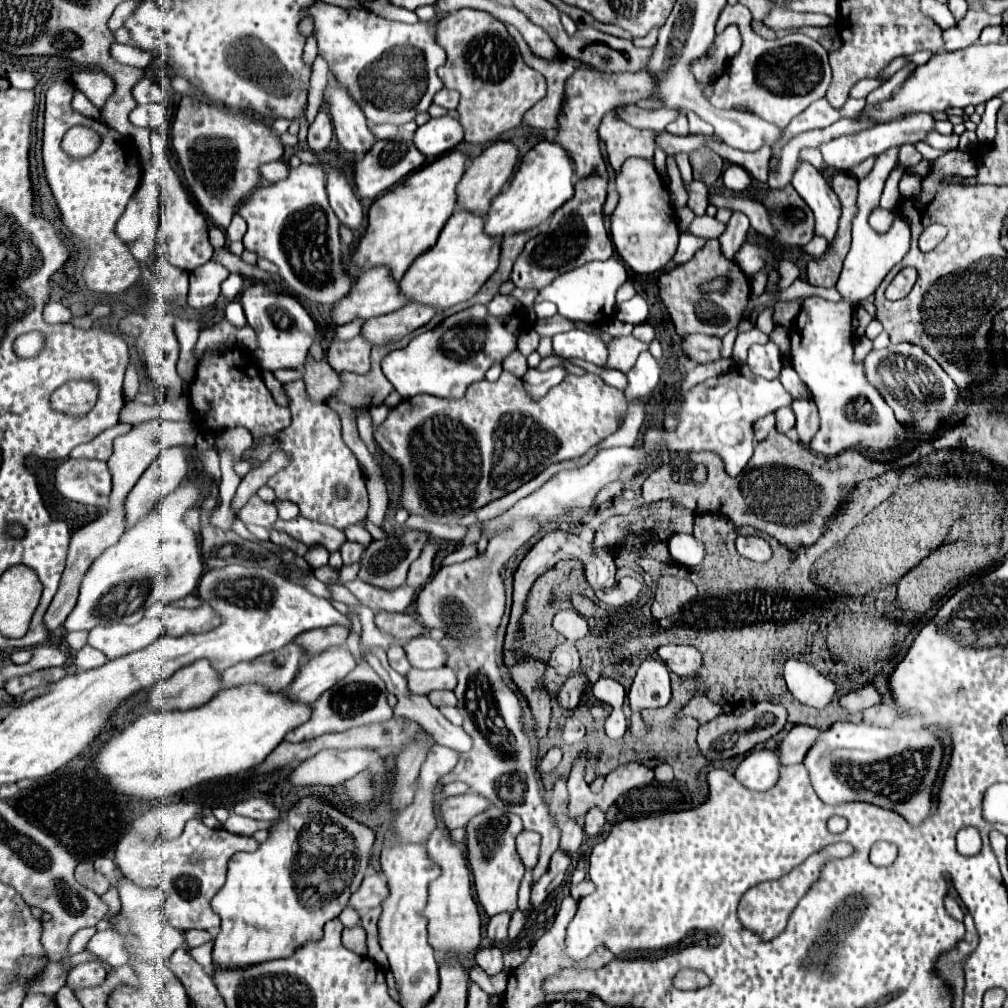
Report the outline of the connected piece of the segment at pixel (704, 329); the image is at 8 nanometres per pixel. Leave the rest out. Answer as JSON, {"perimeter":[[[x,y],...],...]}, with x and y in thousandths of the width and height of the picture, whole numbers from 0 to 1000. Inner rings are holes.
{"perimeter":[[[703,238],[695,248],[691,248],[684,260],[674,262],[664,270],[658,270],[652,278],[652,284],[654,284],[654,296],[658,298],[664,313],[670,321],[670,329],[674,333],[695,329],[701,333],[717,335],[723,327],[731,325],[745,292],[741,272],[727,258],[719,256],[715,252],[715,246],[709,246],[709,238]],[[709,274],[721,274],[725,280],[723,288],[719,292],[695,292],[693,282],[707,278]]]}

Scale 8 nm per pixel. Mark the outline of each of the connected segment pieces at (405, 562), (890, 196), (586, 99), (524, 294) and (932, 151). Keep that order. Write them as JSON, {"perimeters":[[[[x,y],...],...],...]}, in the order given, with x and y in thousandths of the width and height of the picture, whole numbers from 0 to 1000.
{"perimeters":[[[[402,526],[398,532],[388,532],[384,536],[370,536],[366,540],[366,544],[362,546],[362,550],[358,552],[354,573],[372,583],[378,583],[378,585],[392,585],[392,583],[400,581],[402,573],[404,573],[404,565],[406,565],[408,558],[418,550],[420,542],[424,540],[424,534],[426,534],[426,530],[422,530],[422,528]]],[[[888,165],[886,171],[880,175],[878,179],[878,187],[874,192],[874,206],[878,208],[888,208],[890,206],[890,198],[892,198],[892,179],[898,173],[898,165]]],[[[576,62],[561,85],[563,87],[559,97],[559,107],[553,115],[555,127],[549,139],[551,143],[559,145],[564,151],[566,161],[570,163],[572,177],[584,175],[586,171],[600,171],[600,161],[594,149],[594,133],[592,133],[596,117],[610,105],[632,103],[634,99],[640,99],[646,93],[650,81],[640,71],[616,71],[616,73],[596,71],[590,65]]],[[[511,286],[509,290],[507,290],[507,294],[511,294],[517,302],[521,302],[521,304],[527,304],[529,300],[531,300],[531,296],[533,296],[533,288],[519,288],[519,286]]],[[[912,141],[912,143],[908,143],[908,145],[910,145],[910,149],[916,153],[918,159],[930,159],[932,155],[939,153],[939,149],[930,149],[930,147],[926,147],[926,145],[918,143],[918,141]]]]}

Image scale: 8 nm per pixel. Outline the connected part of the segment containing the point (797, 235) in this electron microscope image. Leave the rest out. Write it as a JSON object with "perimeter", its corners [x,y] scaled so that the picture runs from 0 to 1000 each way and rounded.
{"perimeter":[[[787,185],[777,188],[761,188],[749,192],[749,198],[759,202],[765,212],[765,220],[771,228],[771,238],[775,242],[799,244],[807,236],[809,216],[805,206],[793,196]]]}

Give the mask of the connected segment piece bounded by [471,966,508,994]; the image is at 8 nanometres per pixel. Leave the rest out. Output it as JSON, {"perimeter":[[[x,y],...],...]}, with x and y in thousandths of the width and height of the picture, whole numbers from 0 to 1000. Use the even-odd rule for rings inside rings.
{"perimeter":[[[471,958],[471,962],[475,966],[467,966],[467,972],[473,974],[483,986],[495,986],[500,985],[503,979],[504,966],[502,964],[497,964],[491,970],[485,970],[483,966],[477,964],[475,958]]]}

